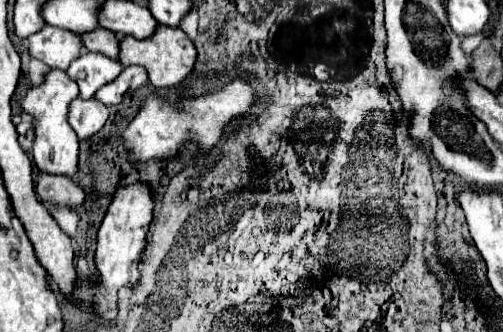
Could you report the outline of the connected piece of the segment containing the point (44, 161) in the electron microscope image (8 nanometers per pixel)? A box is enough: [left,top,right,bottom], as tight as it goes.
[19,70,79,176]

